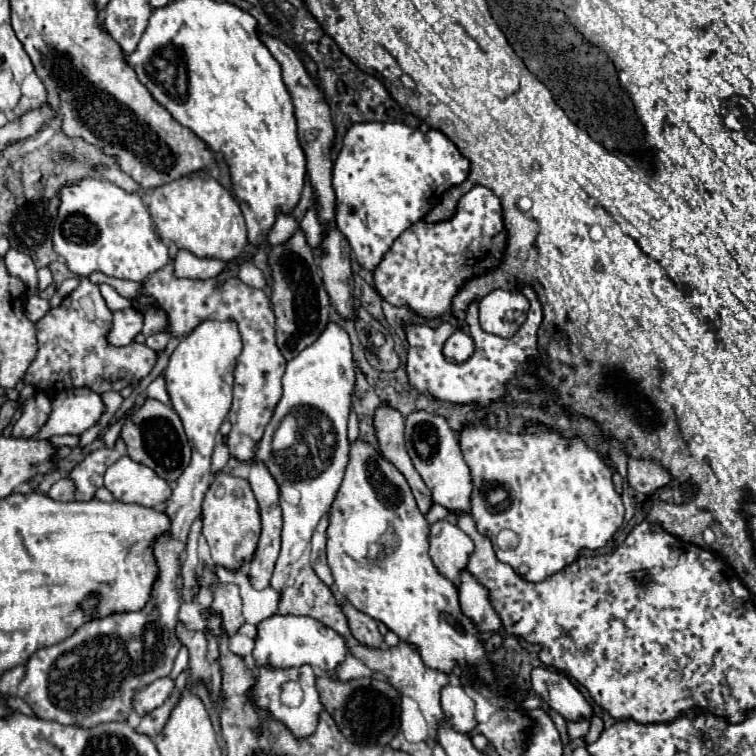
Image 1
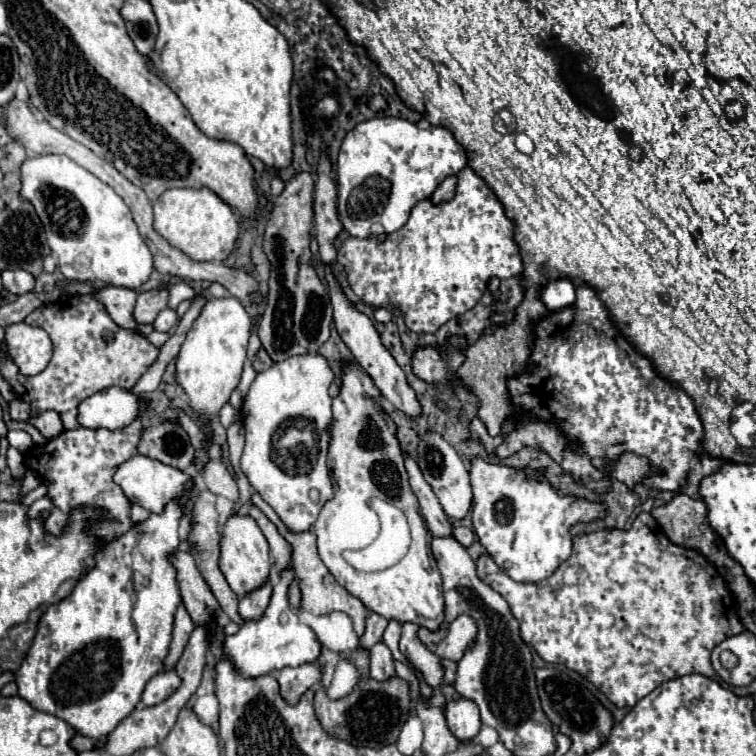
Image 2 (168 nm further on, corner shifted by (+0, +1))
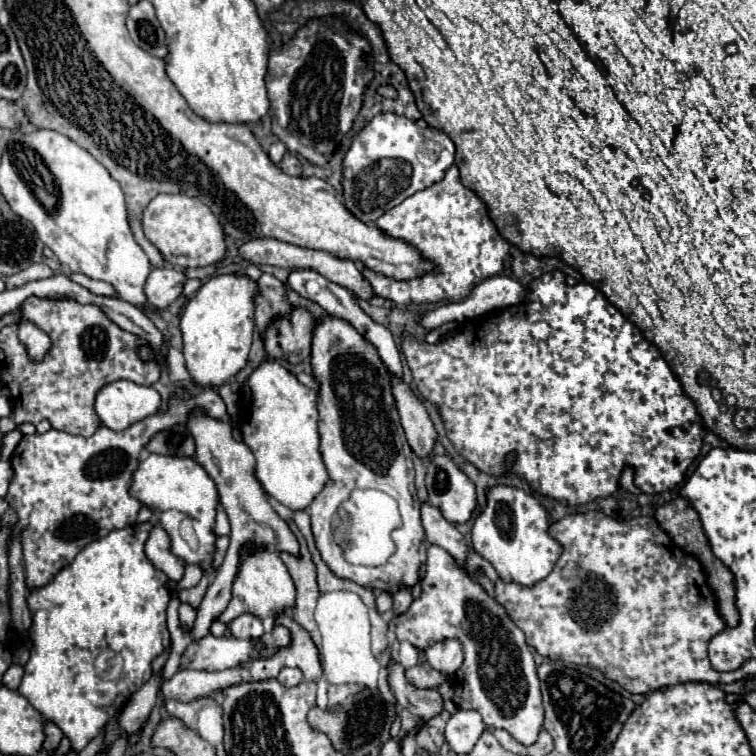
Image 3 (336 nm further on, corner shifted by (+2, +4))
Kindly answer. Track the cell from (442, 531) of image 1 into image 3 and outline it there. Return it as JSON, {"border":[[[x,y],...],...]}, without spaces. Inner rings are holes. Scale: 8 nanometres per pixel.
{"border":[[[437,544],[429,546],[423,592],[403,616],[395,616],[389,622],[389,630],[397,640],[409,640],[419,650],[443,638],[461,640],[465,662],[457,670],[457,684],[461,686],[459,708],[477,710],[487,726],[507,730],[525,746],[537,742],[545,716],[535,660],[525,642],[525,634],[509,620],[505,608],[447,550]]]}

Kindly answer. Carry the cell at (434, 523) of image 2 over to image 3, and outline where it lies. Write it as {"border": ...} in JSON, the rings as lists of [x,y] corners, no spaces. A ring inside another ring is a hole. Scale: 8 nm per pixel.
{"border":[[[421,502],[421,518],[423,518],[423,528],[425,536],[431,544],[437,544],[445,548],[461,566],[467,556],[467,542],[465,536],[441,516],[439,508],[433,508],[429,502]]]}

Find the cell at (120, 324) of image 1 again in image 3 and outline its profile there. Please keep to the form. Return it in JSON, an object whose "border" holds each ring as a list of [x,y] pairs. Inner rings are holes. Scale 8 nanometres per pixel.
{"border":[[[157,268],[151,270],[147,282],[145,282],[145,296],[147,296],[147,304],[151,308],[169,308],[169,304],[179,298],[183,284],[185,284],[185,274],[179,272],[177,268]]]}

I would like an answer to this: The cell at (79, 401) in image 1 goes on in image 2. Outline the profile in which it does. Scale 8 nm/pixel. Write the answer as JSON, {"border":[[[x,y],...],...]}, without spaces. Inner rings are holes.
{"border":[[[109,387],[103,389],[91,397],[87,397],[79,405],[79,423],[87,429],[109,429],[117,431],[121,427],[131,425],[141,411],[145,411],[149,401],[141,399],[139,395],[121,389],[121,387]]]}

